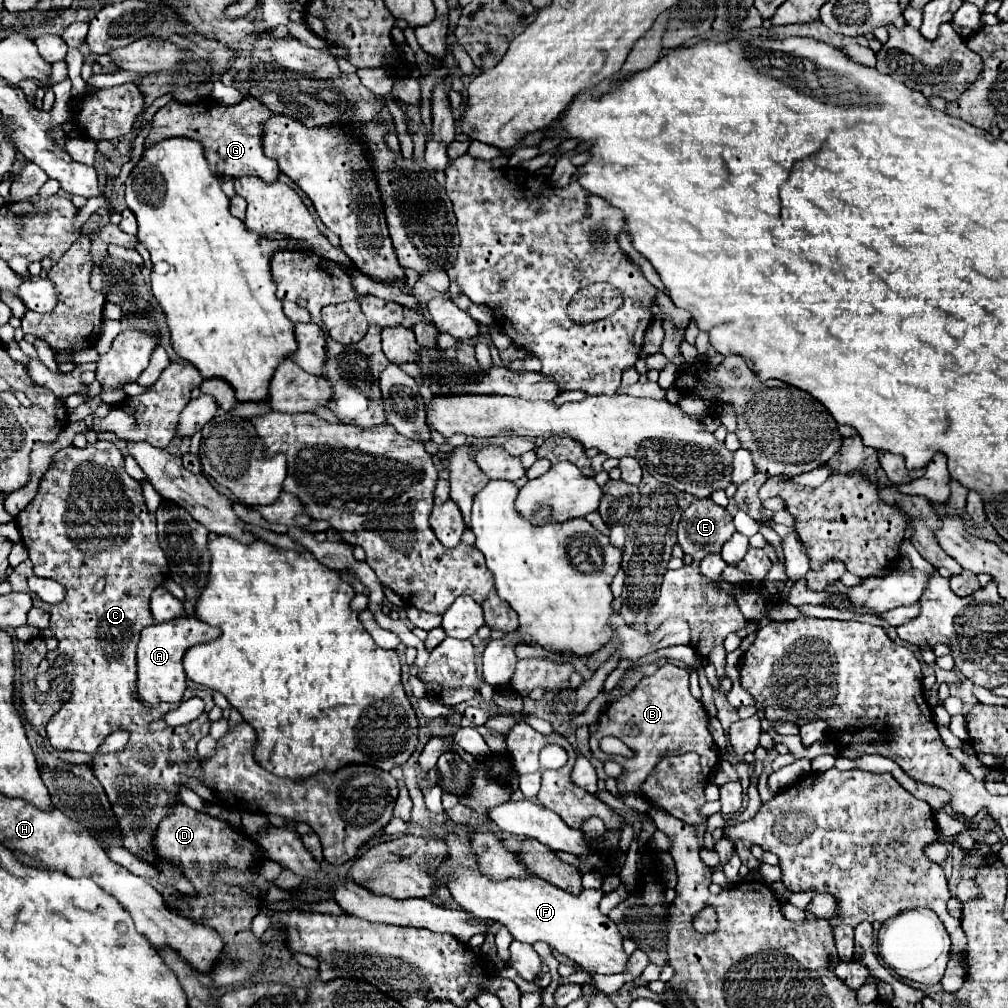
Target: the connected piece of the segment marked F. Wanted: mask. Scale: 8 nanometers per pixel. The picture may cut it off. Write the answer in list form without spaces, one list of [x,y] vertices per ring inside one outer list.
[[[447,857],[447,871],[443,873],[445,885],[453,899],[477,919],[499,921],[521,943],[545,941],[557,953],[579,963],[591,973],[621,973],[625,971],[627,955],[621,947],[621,933],[617,925],[603,913],[599,913],[601,889],[583,889],[581,895],[571,895],[553,887],[549,881],[527,875],[523,879],[495,881],[483,875],[479,869],[467,865],[455,865],[453,857]]]

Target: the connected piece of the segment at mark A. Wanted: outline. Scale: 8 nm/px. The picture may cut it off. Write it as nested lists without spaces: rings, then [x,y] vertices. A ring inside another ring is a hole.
[[[193,615],[145,627],[137,645],[137,697],[149,705],[157,705],[161,701],[181,701],[187,689],[187,675],[181,663],[185,651],[197,643],[213,641],[217,635],[221,635],[217,627],[203,623]]]

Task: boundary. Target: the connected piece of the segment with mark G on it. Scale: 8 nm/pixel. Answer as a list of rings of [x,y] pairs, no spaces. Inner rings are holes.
[[[245,97],[241,103],[223,107],[215,103],[213,99],[203,99],[199,103],[179,103],[169,101],[165,107],[161,107],[153,117],[153,129],[145,139],[145,147],[151,143],[157,143],[167,137],[189,137],[195,141],[201,141],[205,147],[205,157],[209,159],[213,175],[221,177],[245,177],[245,175],[257,175],[267,183],[273,183],[279,175],[279,167],[273,159],[265,157],[261,151],[261,123],[271,115],[271,111],[257,103],[253,97]]]

